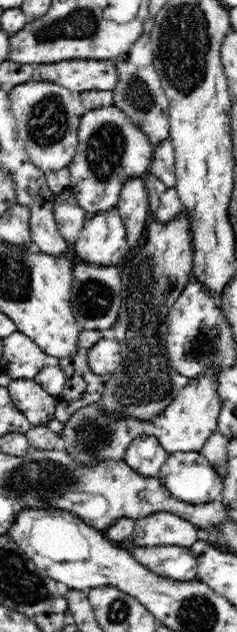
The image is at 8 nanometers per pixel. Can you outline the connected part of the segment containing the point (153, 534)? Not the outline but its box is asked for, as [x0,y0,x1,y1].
[133,511,198,548]

